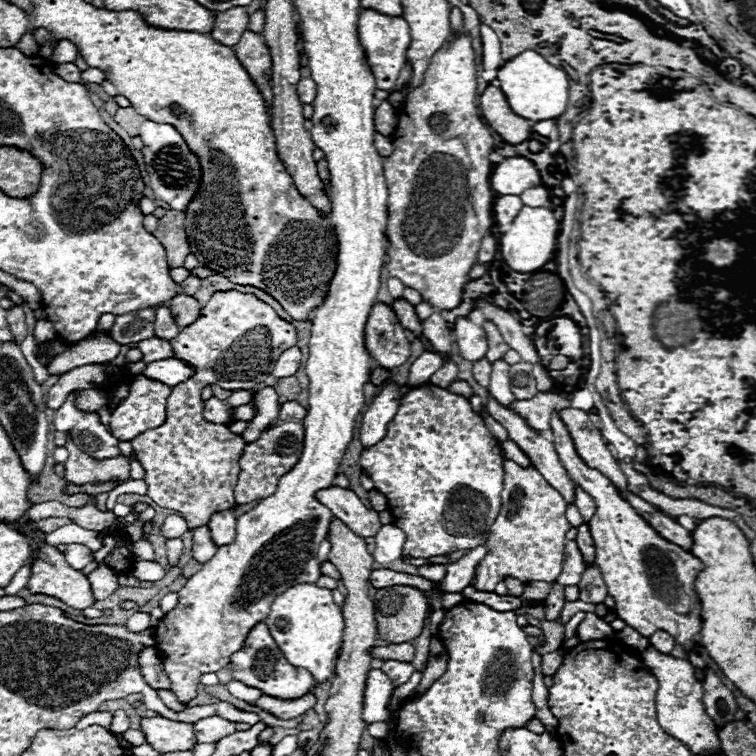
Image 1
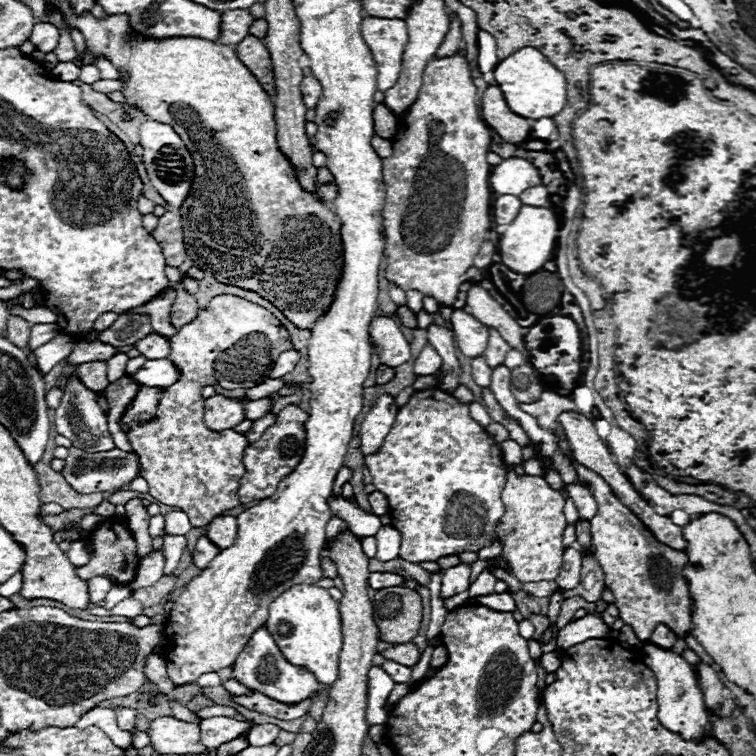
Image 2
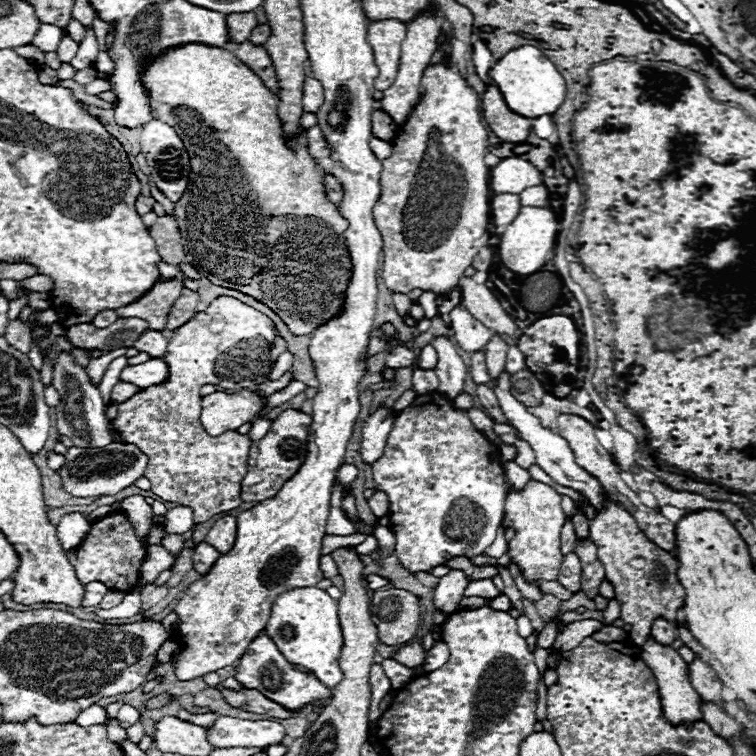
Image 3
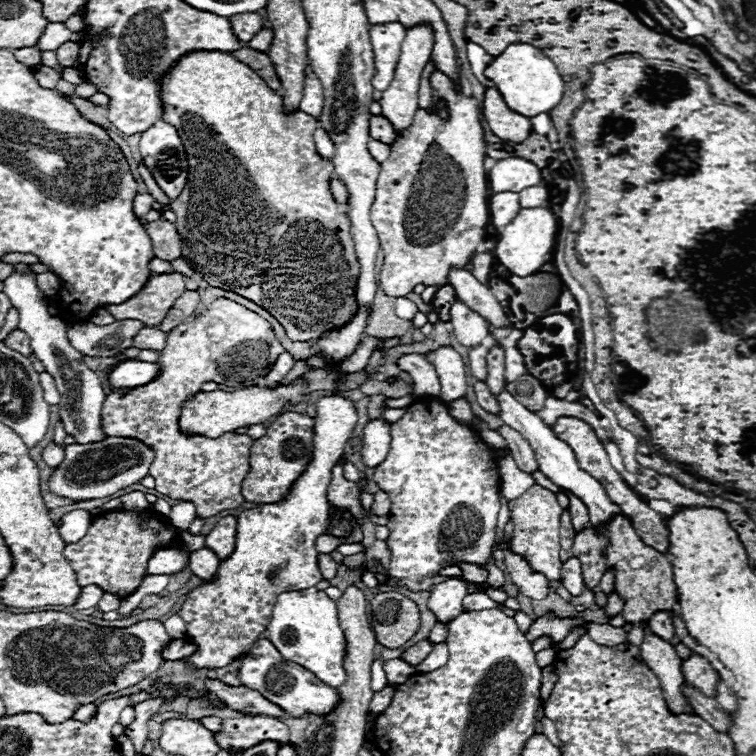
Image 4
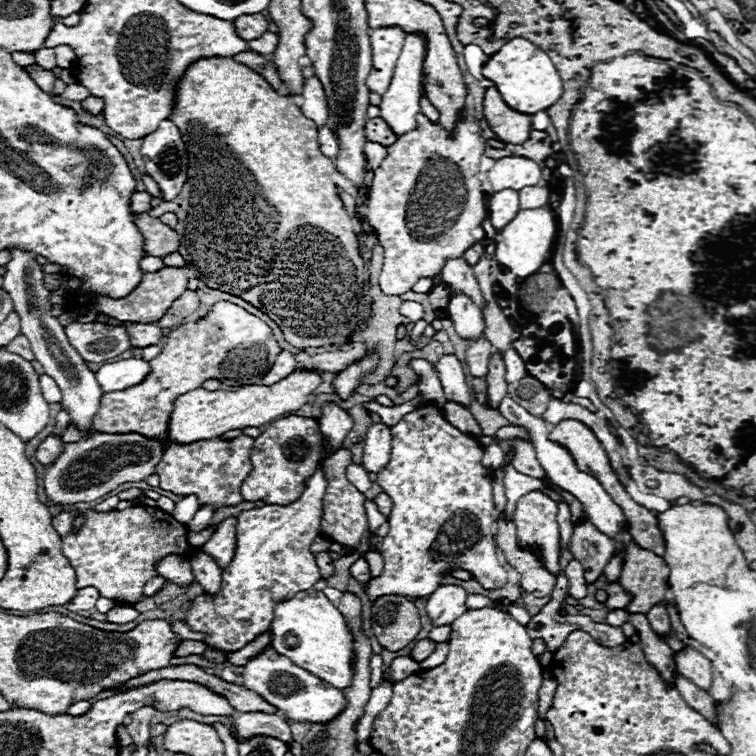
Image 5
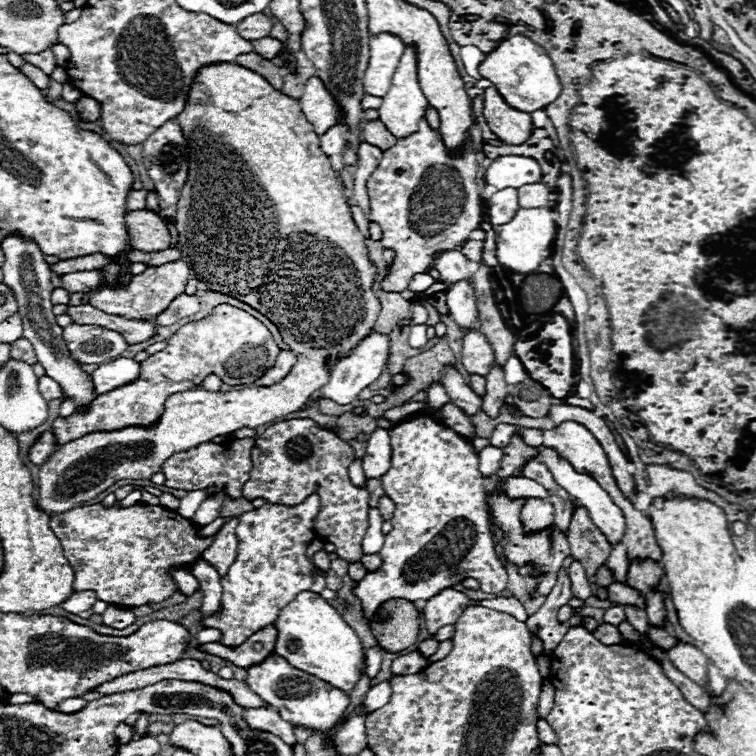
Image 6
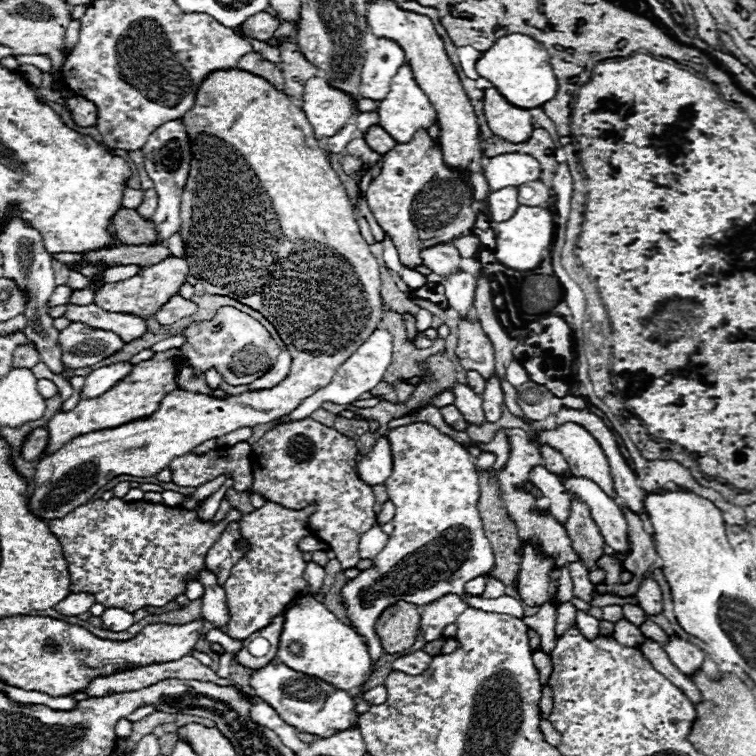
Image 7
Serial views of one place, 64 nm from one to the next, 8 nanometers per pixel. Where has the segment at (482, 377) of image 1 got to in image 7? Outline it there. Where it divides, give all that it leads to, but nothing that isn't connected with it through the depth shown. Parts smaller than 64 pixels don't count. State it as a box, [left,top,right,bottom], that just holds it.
[456,320,494,380]

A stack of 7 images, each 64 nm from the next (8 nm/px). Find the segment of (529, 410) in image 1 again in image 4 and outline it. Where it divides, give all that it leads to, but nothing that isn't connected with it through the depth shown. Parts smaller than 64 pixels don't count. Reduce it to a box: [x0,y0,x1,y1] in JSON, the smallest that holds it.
[536,396,608,438]

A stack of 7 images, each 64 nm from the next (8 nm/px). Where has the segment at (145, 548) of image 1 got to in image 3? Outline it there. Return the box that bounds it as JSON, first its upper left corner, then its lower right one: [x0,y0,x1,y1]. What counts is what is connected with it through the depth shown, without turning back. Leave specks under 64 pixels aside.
[120,496,154,538]

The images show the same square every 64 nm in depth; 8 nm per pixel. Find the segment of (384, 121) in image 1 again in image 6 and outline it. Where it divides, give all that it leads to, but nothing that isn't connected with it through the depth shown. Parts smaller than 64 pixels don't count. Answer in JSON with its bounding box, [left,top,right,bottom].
[362,120,398,150]

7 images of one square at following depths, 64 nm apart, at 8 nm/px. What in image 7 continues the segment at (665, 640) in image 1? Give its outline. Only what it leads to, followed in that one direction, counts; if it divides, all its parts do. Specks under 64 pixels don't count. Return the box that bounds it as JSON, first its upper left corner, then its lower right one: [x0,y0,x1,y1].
[636,578,662,616]

